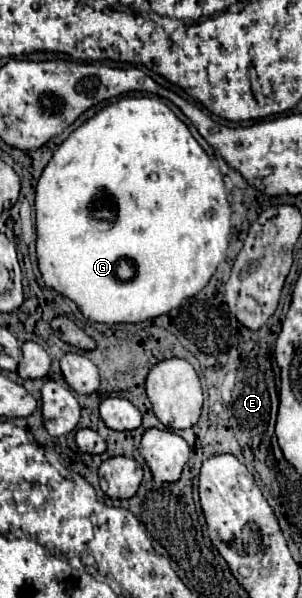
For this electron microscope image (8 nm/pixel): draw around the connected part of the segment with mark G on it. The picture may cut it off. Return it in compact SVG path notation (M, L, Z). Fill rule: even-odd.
M126 96L120 98L100 112L96 112L90 120L86 120L82 126L78 126L52 154L50 162L46 164L35 193L35 224L36 224L36 254L38 254L38 268L42 274L42 280L46 286L54 288L64 298L70 298L78 310L84 314L84 318L92 322L102 324L130 324L130 322L144 322L158 318L162 314L168 314L170 310L178 308L182 300L198 294L216 272L218 264L226 256L228 248L228 236L230 236L230 204L228 204L228 192L222 180L220 170L210 162L204 148L196 142L196 138L190 134L188 126L160 100L148 98L148 96ZM110 206L116 206L114 220L110 220L108 230L96 232L96 218L94 212Z

